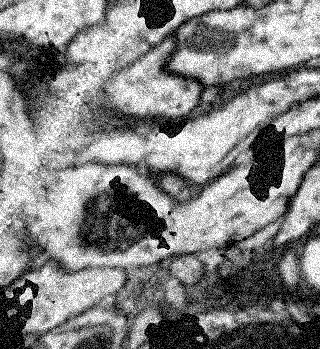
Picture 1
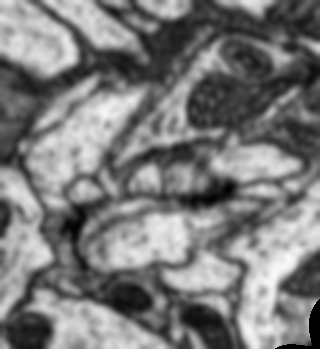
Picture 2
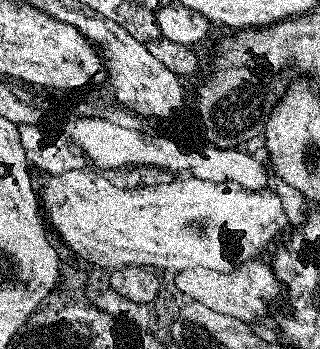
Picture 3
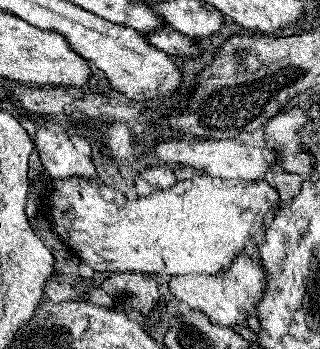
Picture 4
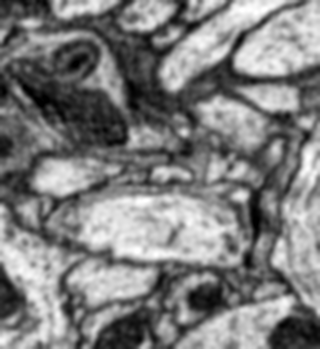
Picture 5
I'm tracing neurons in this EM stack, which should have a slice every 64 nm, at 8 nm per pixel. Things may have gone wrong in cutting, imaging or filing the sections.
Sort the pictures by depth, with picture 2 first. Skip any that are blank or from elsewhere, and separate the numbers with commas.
2, 5, 4, 3, 1

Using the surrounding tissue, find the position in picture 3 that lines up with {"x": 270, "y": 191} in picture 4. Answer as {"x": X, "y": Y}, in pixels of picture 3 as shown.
{"x": 273, "y": 205}

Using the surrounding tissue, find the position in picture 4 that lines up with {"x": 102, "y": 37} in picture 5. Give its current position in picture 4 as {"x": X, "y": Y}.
{"x": 226, "y": 40}

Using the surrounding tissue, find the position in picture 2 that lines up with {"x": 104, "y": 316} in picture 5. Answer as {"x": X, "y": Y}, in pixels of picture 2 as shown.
{"x": 219, "y": 305}

